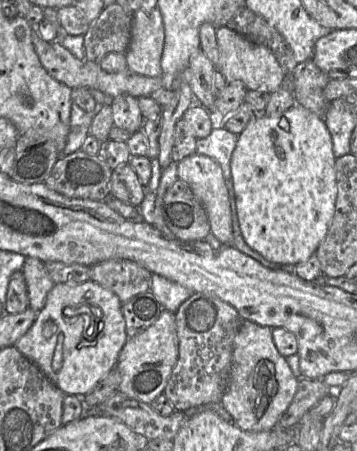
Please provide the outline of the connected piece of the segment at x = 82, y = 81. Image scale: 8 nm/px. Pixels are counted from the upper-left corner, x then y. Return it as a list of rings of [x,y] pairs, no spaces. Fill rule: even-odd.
[[[32,29],[32,43],[40,63],[47,73],[71,89],[87,87],[89,89],[99,90],[109,98],[116,98],[120,95],[131,95],[140,98],[149,97],[154,91],[169,85],[169,80],[164,77],[143,76],[129,69],[117,73],[109,73],[94,62],[86,59],[77,59],[58,41],[43,40],[36,29]]]

